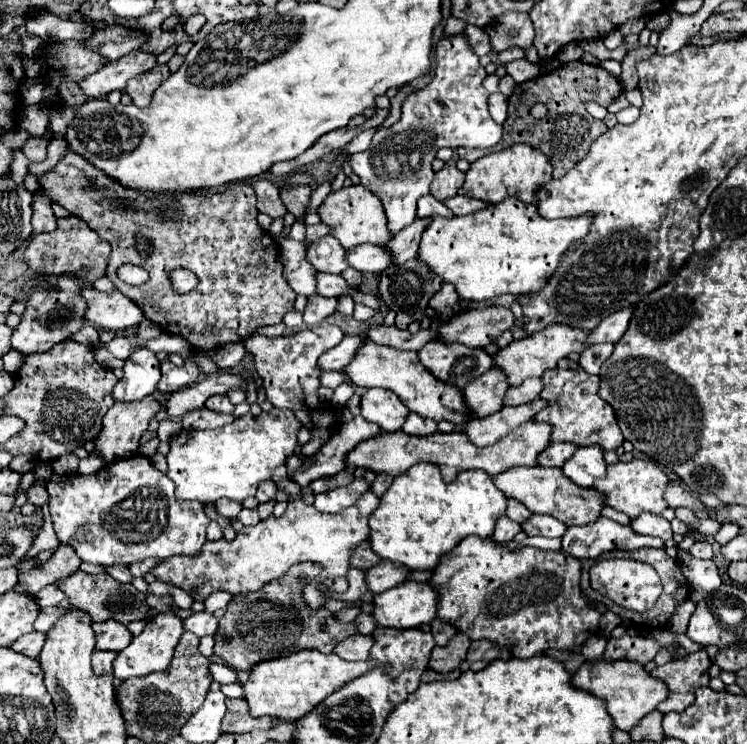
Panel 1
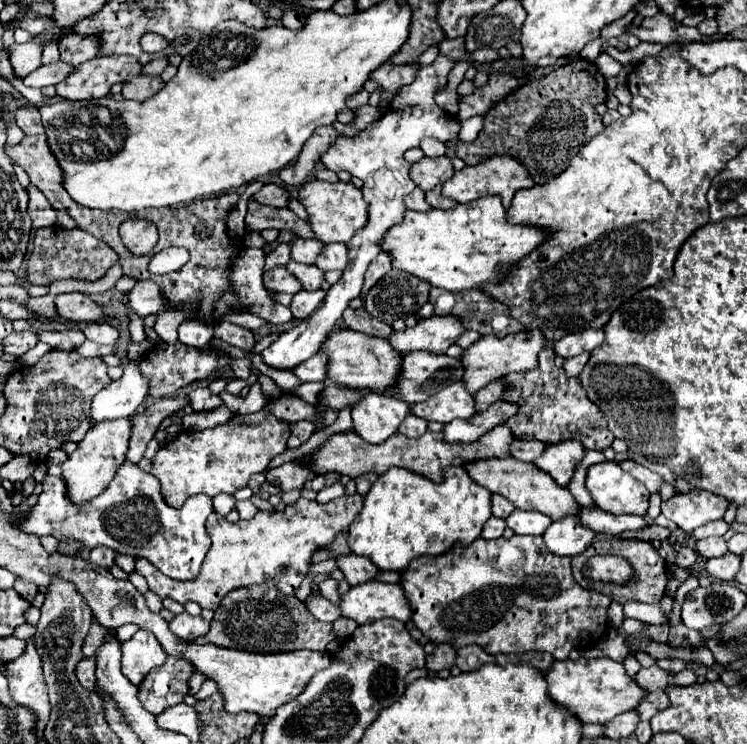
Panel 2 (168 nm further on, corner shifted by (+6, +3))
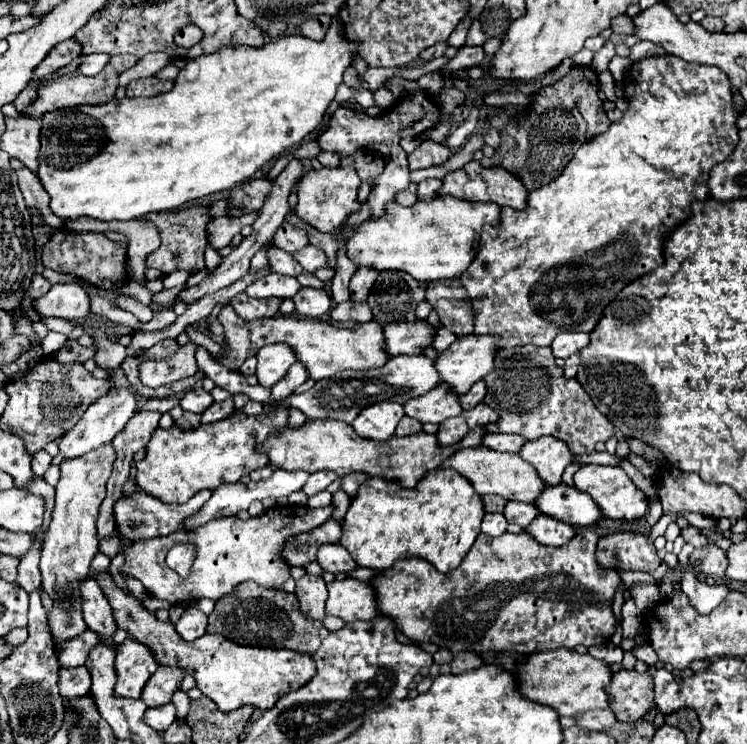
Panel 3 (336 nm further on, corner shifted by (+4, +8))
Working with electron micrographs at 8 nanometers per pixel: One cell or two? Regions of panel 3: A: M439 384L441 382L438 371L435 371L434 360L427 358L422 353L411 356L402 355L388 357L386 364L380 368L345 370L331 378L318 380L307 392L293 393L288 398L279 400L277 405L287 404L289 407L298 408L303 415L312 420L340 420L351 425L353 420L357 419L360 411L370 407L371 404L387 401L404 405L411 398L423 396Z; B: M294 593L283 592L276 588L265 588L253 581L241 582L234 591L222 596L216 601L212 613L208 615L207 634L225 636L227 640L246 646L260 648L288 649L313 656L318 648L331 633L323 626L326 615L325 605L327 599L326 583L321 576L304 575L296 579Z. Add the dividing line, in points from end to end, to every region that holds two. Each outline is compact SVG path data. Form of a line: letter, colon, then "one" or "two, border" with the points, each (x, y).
A: one
B: two, border (294, 593), (301, 612), (308, 619), (322, 622)

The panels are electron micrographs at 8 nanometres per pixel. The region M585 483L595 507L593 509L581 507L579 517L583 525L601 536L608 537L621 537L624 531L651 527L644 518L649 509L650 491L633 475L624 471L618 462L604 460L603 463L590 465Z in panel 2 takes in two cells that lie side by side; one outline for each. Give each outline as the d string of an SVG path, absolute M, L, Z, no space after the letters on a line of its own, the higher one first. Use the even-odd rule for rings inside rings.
M618 462L590 465L585 483L595 506L605 512L644 516L649 509L650 491Z
M597 506L593 509L581 507L579 517L583 525L596 531L601 536L621 537L624 531L642 530L651 527L644 516L632 514L613 515Z

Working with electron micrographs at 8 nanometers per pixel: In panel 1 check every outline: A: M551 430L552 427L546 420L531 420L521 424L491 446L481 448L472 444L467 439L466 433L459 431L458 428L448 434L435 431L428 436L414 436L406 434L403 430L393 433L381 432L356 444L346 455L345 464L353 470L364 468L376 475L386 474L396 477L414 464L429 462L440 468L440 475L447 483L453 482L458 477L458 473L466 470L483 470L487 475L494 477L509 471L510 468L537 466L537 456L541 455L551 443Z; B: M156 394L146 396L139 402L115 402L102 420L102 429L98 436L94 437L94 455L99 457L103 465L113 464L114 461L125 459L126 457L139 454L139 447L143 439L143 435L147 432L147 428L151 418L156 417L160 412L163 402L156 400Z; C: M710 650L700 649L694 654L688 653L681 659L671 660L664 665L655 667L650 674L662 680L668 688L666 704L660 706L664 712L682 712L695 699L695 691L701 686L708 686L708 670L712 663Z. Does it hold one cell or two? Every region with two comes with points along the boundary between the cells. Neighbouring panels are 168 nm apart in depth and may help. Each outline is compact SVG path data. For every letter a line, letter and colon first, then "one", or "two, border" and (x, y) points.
A: one
B: one
C: one

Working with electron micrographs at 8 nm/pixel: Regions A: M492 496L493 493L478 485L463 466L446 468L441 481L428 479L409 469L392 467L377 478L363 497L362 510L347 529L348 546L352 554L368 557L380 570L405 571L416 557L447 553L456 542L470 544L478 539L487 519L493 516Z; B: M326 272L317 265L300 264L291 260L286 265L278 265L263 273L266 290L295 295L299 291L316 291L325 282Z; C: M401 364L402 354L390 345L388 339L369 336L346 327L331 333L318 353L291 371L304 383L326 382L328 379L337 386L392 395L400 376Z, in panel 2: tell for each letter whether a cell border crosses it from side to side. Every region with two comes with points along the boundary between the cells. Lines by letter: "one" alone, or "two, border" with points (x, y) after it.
A: one
B: two, border (286, 265), (286, 268), (299, 281), (303, 289)
C: two, border (321, 350), (326, 353), (327, 357), (327, 378)

